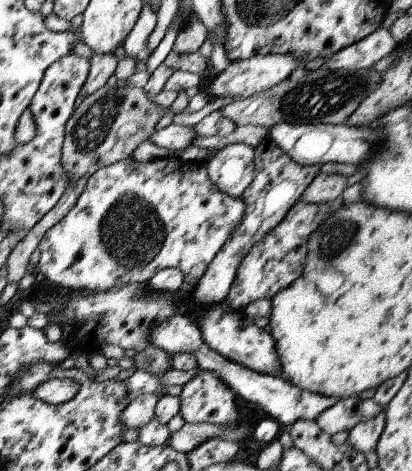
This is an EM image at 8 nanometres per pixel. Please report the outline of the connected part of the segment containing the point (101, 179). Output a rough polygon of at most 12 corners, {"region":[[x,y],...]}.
{"region":[[131,156],[44,234],[63,292],[192,293],[239,228],[204,161]]}

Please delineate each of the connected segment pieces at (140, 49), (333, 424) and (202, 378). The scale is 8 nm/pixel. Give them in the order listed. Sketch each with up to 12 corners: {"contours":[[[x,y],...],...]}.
{"contours":[[[144,1],[123,43],[126,56],[146,62],[157,9]],[[340,399],[314,421],[328,435],[348,433],[384,408],[373,399]],[[211,371],[184,385],[186,423],[234,427],[240,404]]]}

